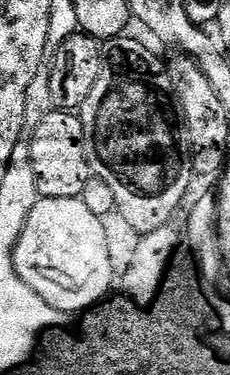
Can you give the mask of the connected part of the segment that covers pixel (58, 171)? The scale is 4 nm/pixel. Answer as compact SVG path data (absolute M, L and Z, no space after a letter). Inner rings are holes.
M53 109L30 135L30 157L38 181L41 199L78 199L94 177L92 145L88 142L86 125L76 111Z

